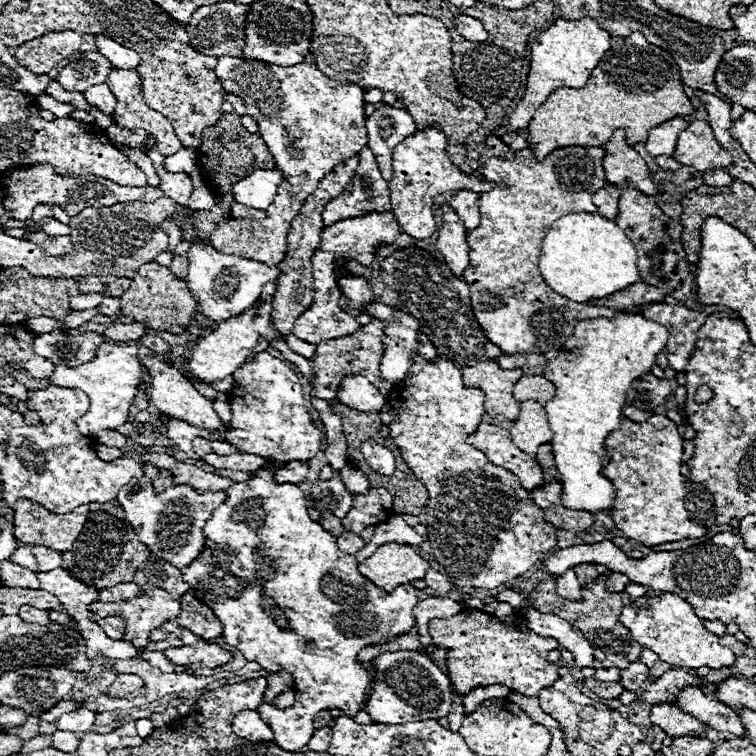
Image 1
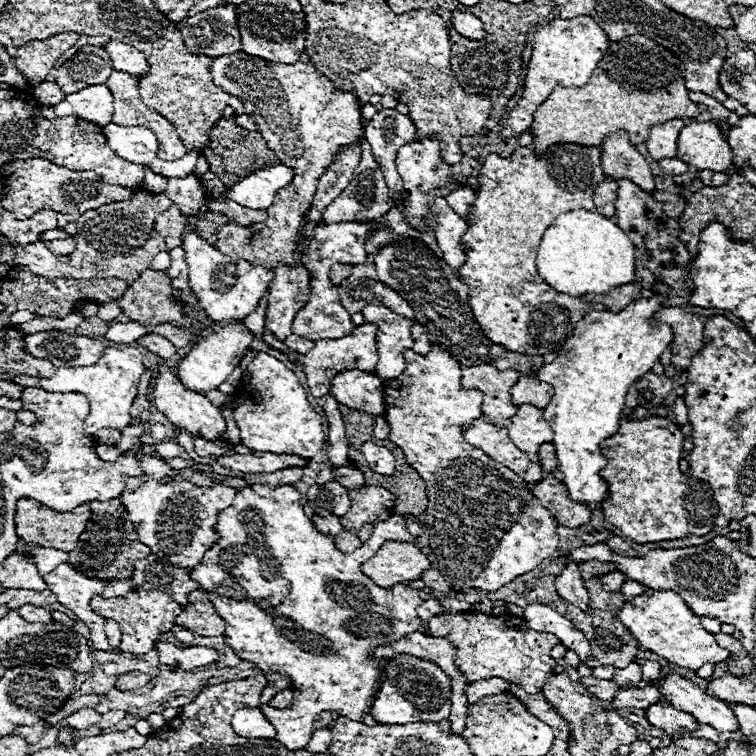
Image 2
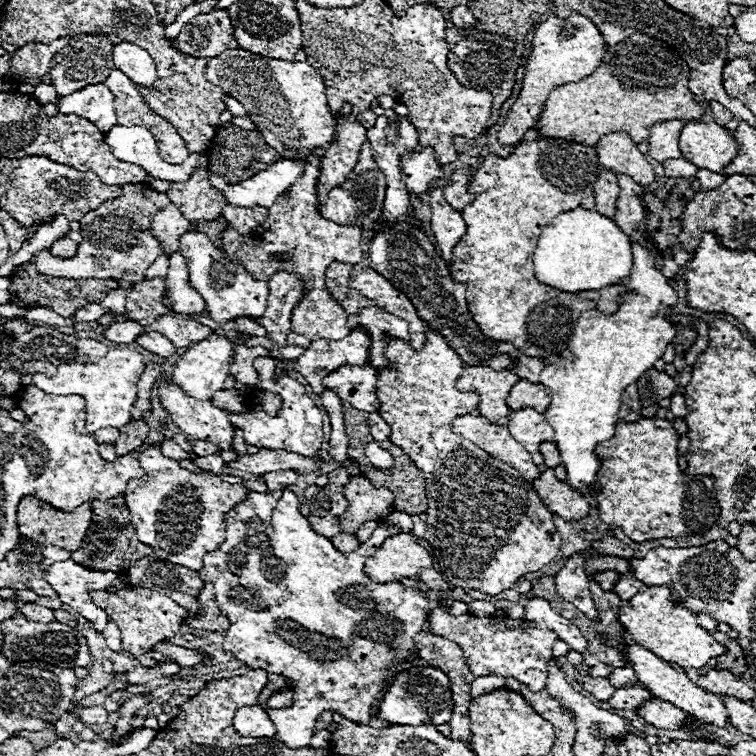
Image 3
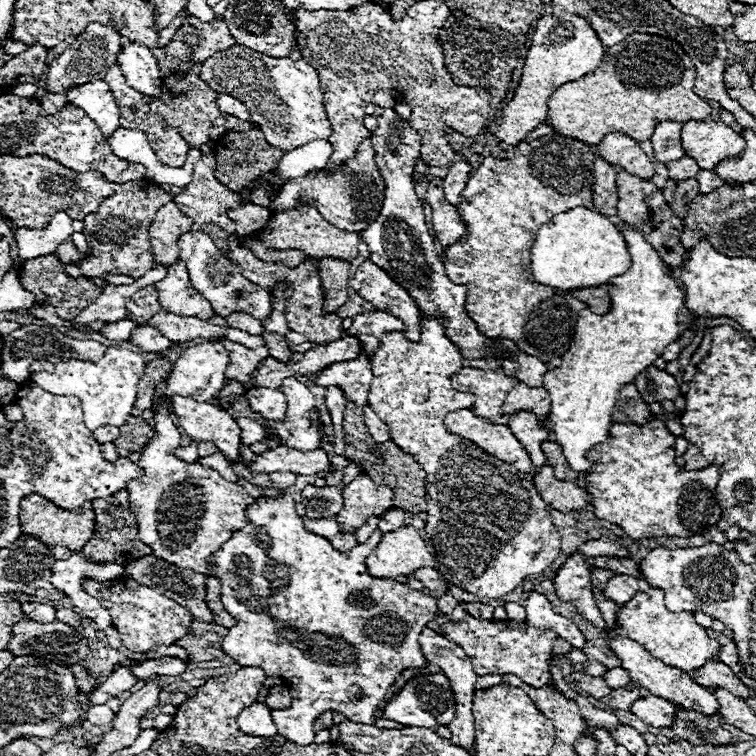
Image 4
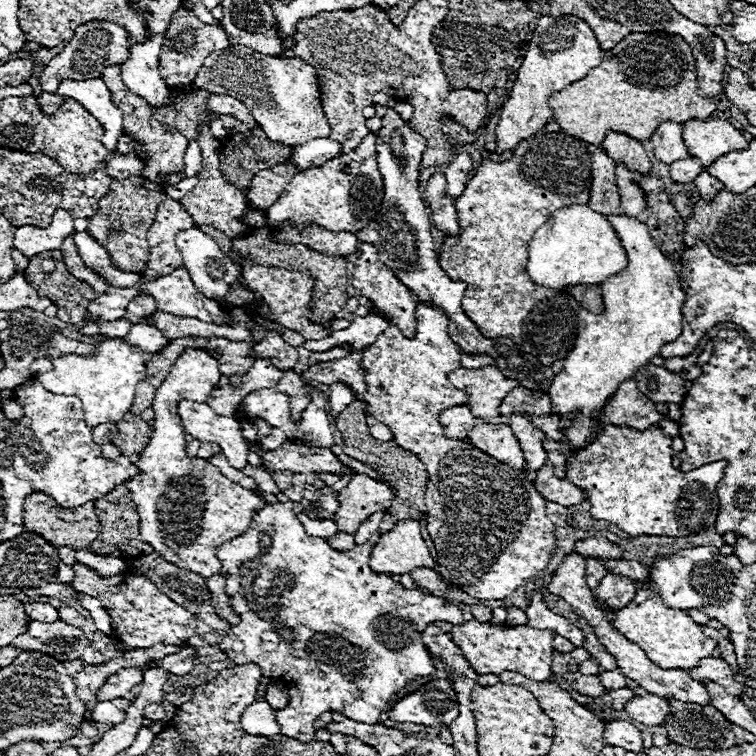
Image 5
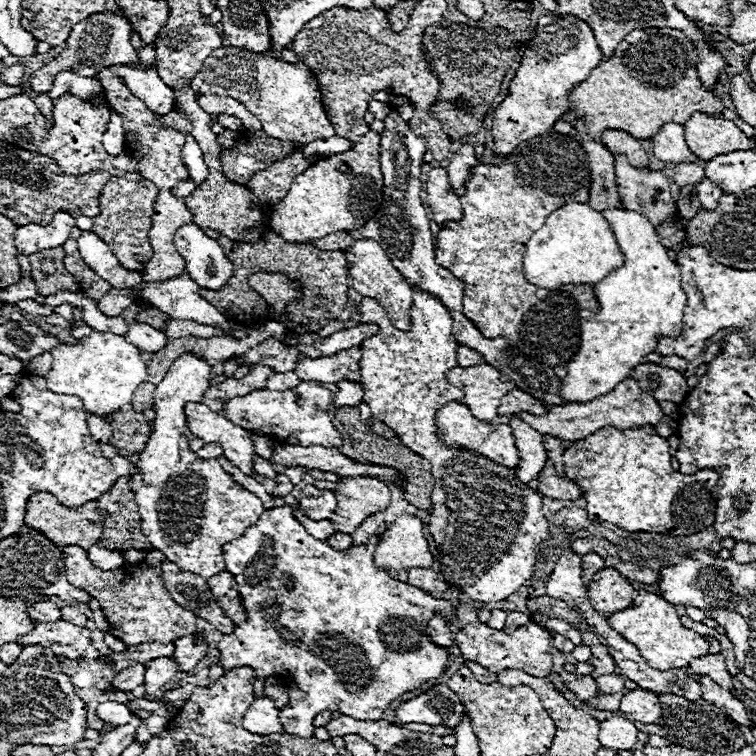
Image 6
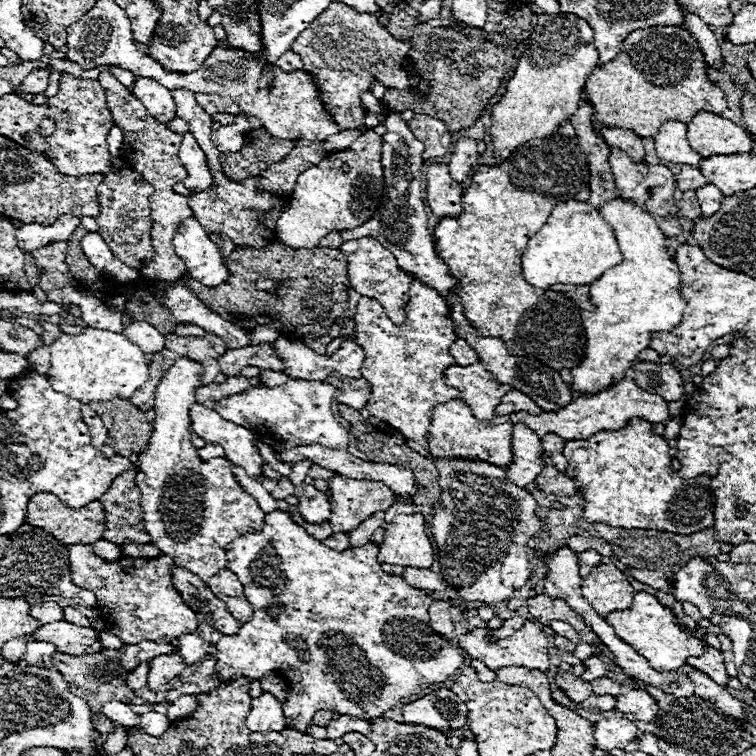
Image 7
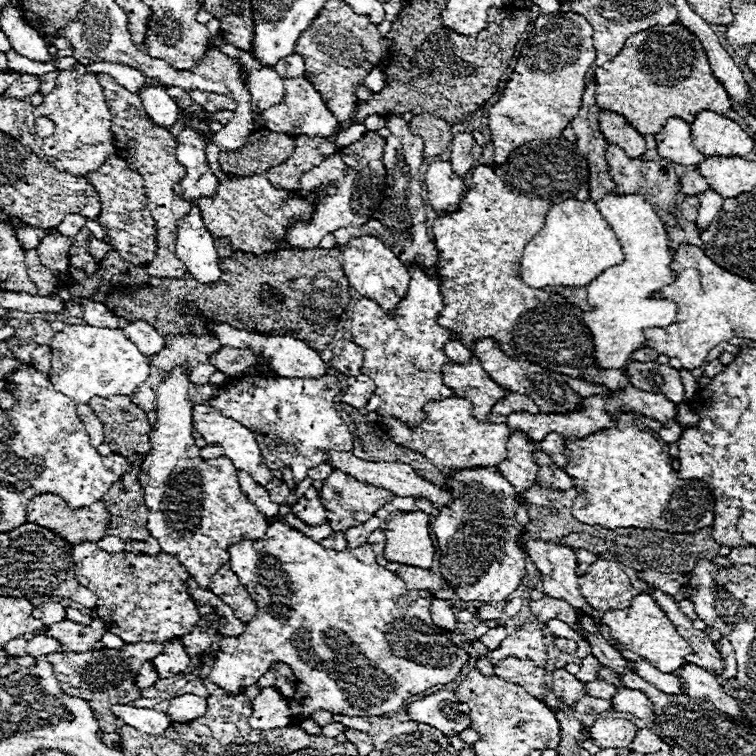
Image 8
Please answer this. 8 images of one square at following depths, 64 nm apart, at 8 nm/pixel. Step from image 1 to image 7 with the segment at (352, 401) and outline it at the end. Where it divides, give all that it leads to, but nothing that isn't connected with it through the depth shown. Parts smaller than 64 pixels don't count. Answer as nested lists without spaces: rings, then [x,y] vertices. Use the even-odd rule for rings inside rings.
[[[278,338],[274,342],[280,358],[286,362],[286,374],[292,378],[320,380],[328,378],[360,378],[360,368],[364,360],[364,350],[352,342],[342,342],[342,348],[332,356],[314,354],[302,342],[292,342],[288,338]]]

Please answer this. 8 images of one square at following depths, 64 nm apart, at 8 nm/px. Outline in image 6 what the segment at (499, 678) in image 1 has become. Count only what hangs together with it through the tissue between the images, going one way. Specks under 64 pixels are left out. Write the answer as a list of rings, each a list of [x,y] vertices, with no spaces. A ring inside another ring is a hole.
[[[476,622],[476,624],[468,624],[462,630],[458,630],[454,642],[460,648],[460,654],[464,660],[476,662],[488,672],[498,674],[500,670],[508,668],[508,670],[524,670],[536,678],[546,678],[552,668],[550,640],[552,640],[552,634],[532,622],[516,628],[512,634],[506,634],[504,630],[496,630],[482,622]]]

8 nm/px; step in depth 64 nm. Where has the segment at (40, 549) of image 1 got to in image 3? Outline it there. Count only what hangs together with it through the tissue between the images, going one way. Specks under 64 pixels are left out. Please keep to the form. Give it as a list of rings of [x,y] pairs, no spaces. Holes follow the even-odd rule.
[[[46,546],[40,550],[42,552],[42,570],[48,570],[54,562],[60,562],[60,560],[68,560],[70,558],[70,552],[68,550],[60,550],[56,546]]]

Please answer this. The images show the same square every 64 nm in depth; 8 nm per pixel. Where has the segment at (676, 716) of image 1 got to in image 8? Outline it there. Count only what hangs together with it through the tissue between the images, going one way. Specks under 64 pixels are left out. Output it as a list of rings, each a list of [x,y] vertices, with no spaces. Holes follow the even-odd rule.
[[[620,688],[618,694],[612,698],[612,710],[634,714],[636,718],[648,718],[648,716],[652,716],[652,702],[640,690]]]

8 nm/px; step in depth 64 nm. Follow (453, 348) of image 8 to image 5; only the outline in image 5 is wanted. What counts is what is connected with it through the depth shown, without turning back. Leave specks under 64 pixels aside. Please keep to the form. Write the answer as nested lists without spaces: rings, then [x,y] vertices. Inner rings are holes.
[[[462,354],[462,366],[464,366],[464,368],[481,368],[488,365],[495,365],[494,359],[489,356],[479,354]]]

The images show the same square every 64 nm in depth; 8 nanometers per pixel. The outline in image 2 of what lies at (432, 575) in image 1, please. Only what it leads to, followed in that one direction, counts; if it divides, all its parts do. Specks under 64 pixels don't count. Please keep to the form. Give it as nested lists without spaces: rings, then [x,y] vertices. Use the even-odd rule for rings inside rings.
[[[426,570],[422,576],[420,576],[424,582],[426,582],[426,586],[428,588],[432,588],[432,590],[438,590],[438,592],[442,592],[442,594],[448,594],[450,592],[450,584],[442,578],[442,574],[438,572],[438,570]]]

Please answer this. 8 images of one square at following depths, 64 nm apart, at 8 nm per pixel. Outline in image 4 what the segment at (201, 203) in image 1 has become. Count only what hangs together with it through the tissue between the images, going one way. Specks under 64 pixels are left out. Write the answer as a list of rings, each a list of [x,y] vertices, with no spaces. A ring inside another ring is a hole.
[[[246,204],[240,210],[230,210],[230,218],[236,222],[236,234],[248,236],[270,220],[270,210],[264,206]]]

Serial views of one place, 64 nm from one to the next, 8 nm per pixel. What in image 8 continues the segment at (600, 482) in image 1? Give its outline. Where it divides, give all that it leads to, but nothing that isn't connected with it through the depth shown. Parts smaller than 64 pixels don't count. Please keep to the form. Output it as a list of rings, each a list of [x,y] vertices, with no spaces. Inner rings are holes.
[[[608,194],[596,202],[604,220],[612,226],[616,238],[624,246],[624,262],[612,266],[600,274],[600,278],[588,284],[588,304],[594,312],[584,312],[582,320],[586,322],[592,342],[594,342],[594,360],[596,368],[626,368],[630,354],[646,346],[644,330],[670,326],[676,322],[678,304],[666,298],[654,298],[652,292],[662,290],[664,286],[676,282],[676,272],[672,272],[672,256],[668,248],[668,230],[640,194]]]

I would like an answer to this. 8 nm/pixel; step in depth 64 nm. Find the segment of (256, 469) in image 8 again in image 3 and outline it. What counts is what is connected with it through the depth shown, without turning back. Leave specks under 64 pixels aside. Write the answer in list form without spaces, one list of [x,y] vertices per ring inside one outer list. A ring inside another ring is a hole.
[[[162,378],[156,382],[158,388],[158,400],[160,406],[168,412],[168,416],[172,418],[172,422],[190,438],[190,440],[206,440],[216,444],[220,450],[232,450],[232,434],[234,428],[228,420],[228,414],[220,408],[216,408],[210,400],[196,400],[192,396],[186,396],[180,386],[176,386],[172,380]]]

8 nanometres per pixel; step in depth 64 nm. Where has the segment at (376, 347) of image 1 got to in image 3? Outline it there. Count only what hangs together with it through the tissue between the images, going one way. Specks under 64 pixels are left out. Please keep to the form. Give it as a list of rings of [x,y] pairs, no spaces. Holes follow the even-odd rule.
[[[364,328],[352,330],[342,340],[316,340],[294,362],[294,370],[298,370],[308,380],[312,392],[320,396],[326,390],[322,378],[336,370],[336,366],[364,366],[370,362],[370,342],[370,334]]]

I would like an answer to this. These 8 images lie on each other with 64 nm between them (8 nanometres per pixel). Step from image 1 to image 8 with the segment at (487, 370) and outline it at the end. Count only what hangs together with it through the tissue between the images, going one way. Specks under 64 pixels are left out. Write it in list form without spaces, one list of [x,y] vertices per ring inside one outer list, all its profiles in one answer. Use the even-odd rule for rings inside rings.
[[[476,358],[468,364],[448,362],[448,366],[442,370],[442,380],[454,390],[456,396],[472,402],[472,414],[480,420],[488,420],[492,406],[508,394],[506,388],[496,384],[488,372],[484,372]]]

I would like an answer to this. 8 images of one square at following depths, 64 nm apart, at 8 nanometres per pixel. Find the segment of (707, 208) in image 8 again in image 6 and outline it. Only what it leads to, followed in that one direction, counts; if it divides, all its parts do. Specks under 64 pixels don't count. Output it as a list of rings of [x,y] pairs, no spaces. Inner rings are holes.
[[[702,178],[702,182],[696,184],[696,192],[698,192],[698,198],[700,198],[700,204],[708,210],[714,210],[718,206],[718,198],[722,194],[720,186],[714,184],[712,180],[708,178]]]

